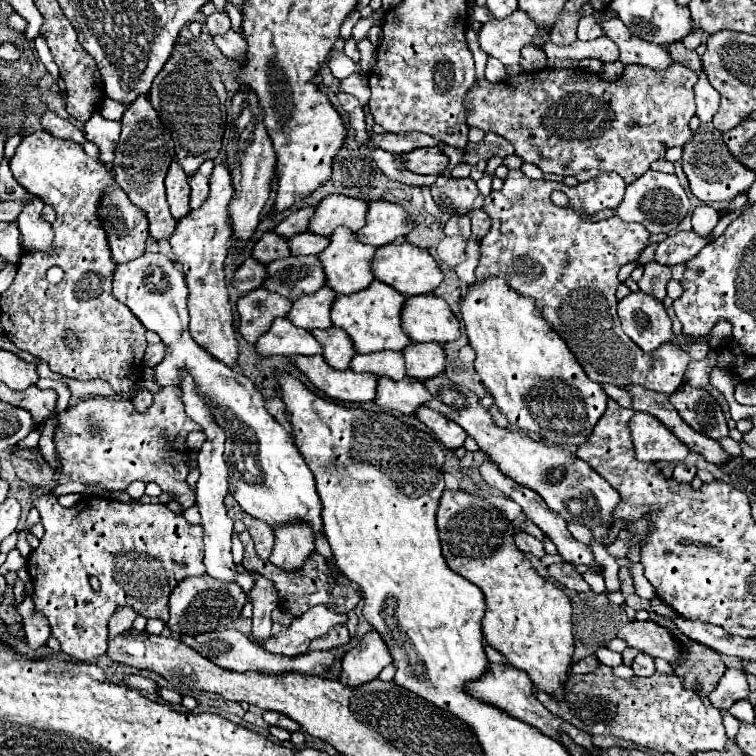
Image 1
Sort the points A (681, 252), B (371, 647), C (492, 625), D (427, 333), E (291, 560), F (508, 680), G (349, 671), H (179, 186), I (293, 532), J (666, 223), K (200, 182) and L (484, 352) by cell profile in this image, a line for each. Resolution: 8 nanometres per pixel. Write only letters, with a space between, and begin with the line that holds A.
A
B G
C
D
E I
F
H
J
K
L

